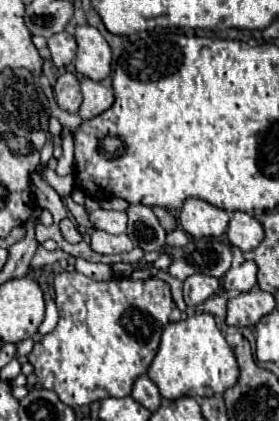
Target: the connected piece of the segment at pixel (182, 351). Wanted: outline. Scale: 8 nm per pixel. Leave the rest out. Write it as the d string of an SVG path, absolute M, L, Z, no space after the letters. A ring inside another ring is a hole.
M199 313L185 321L169 323L163 329L157 355L147 371L149 379L159 387L163 399L175 401L179 397L213 397L233 387L239 379L239 367L233 349L219 333L213 315Z

